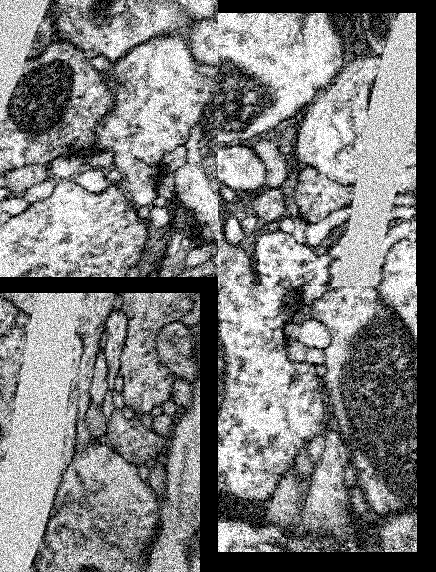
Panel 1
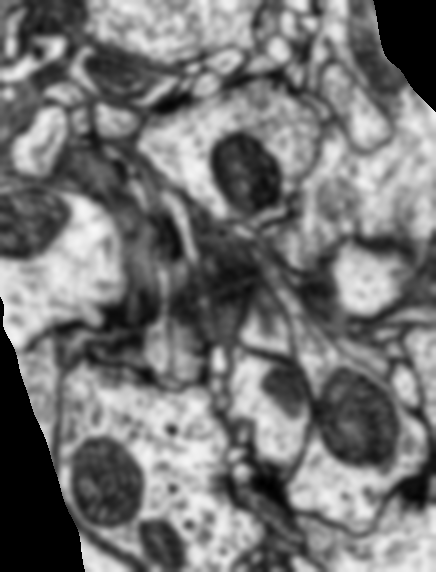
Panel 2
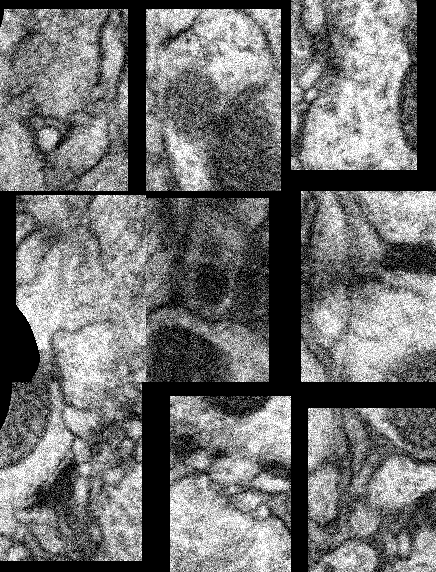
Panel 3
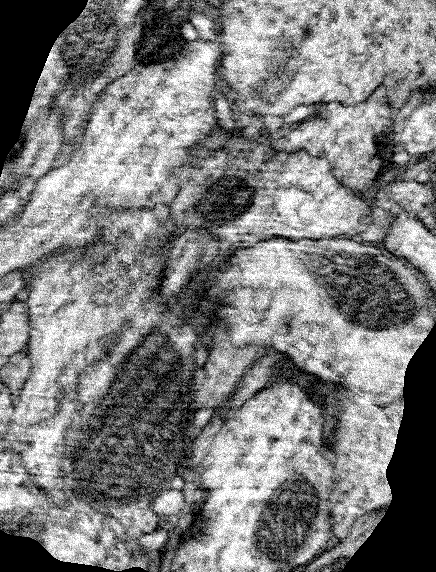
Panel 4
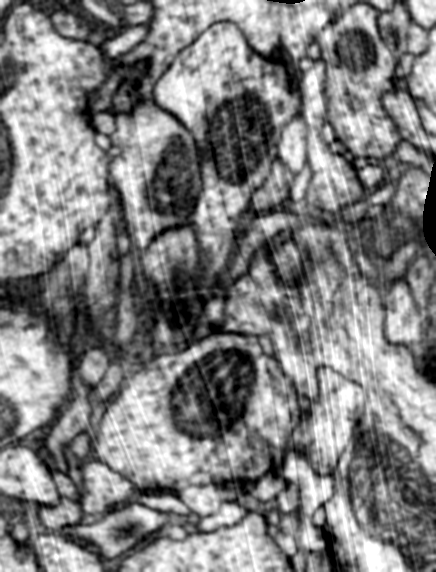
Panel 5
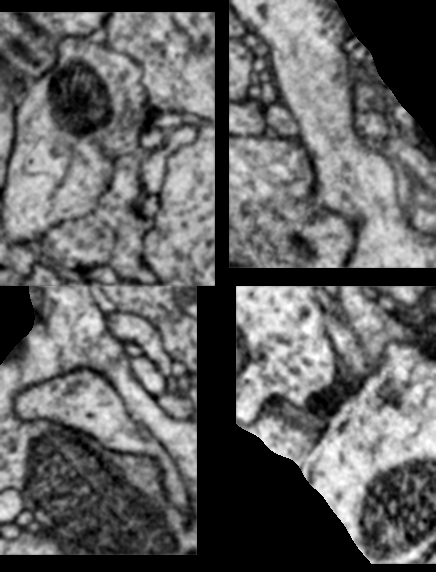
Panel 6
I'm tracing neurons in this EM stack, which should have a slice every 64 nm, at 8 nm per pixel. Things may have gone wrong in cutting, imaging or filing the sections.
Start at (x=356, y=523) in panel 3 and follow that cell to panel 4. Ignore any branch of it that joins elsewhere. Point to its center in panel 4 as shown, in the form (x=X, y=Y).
(x=415, y=198)

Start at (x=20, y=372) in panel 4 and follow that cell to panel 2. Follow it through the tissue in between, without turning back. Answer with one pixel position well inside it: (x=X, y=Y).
(x=374, y=356)

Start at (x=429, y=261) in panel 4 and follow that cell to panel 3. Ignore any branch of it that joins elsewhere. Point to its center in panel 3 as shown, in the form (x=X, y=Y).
(x=396, y=484)

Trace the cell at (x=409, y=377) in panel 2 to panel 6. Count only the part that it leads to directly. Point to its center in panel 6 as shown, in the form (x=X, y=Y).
(x=144, y=369)

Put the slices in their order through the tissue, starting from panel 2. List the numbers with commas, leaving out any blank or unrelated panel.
2, 5, 3, 1, 6, 4

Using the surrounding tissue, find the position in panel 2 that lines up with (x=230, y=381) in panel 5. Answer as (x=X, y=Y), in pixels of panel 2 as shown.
(x=253, y=175)

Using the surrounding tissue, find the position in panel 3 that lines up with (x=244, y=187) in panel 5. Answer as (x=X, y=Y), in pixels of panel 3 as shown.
(x=174, y=141)

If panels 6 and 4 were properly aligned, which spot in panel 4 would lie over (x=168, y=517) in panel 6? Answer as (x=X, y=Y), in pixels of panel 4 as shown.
(x=130, y=346)

